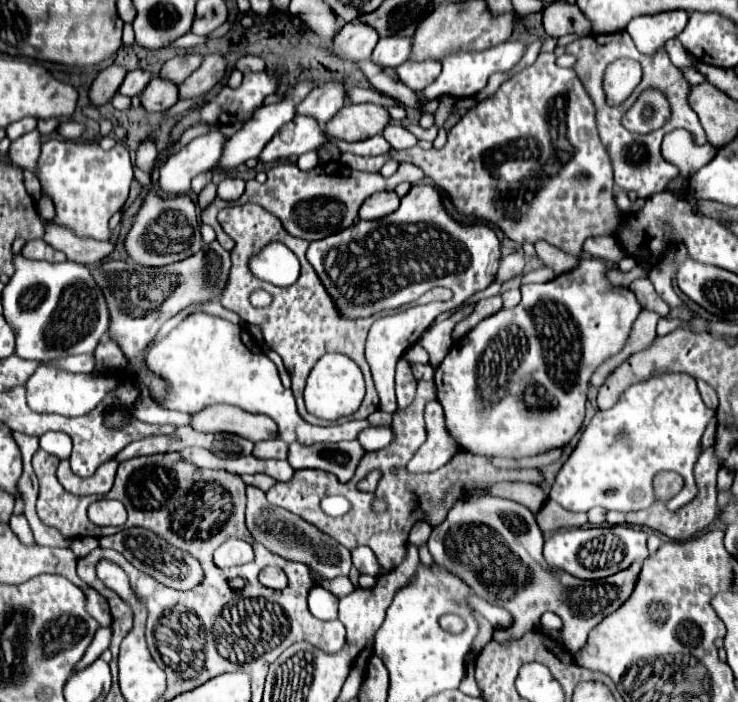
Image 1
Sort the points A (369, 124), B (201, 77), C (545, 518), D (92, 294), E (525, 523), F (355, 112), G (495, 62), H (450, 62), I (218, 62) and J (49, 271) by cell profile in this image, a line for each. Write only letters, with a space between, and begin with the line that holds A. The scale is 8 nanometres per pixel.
A F
B I
C
D J
E
G H

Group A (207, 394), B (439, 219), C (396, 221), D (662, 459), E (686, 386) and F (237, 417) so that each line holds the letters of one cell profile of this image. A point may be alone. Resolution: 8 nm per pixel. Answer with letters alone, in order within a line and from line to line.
A
B C
D E
F

